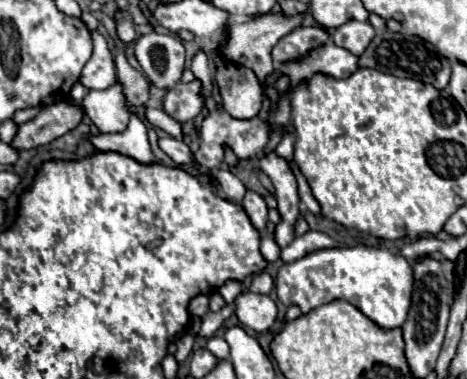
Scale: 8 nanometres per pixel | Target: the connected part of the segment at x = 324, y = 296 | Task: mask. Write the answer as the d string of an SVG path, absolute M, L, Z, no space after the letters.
M328 248L306 254L304 258L284 264L276 276L276 292L282 304L298 304L302 312L310 312L332 300L346 300L368 316L378 328L392 330L406 322L412 304L414 272L406 258L384 248Z

